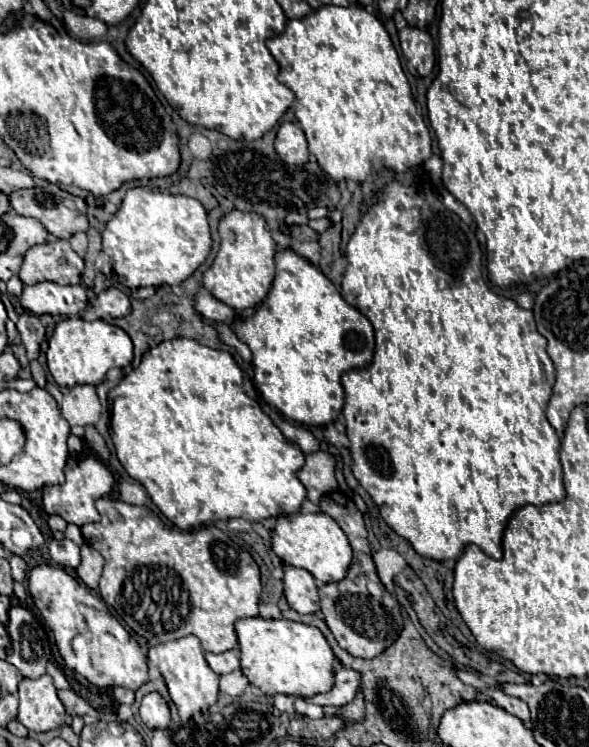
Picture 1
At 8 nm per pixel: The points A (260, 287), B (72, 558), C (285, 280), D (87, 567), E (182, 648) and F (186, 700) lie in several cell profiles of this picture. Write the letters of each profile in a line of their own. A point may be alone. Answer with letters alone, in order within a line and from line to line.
A
B
C
D
E F

